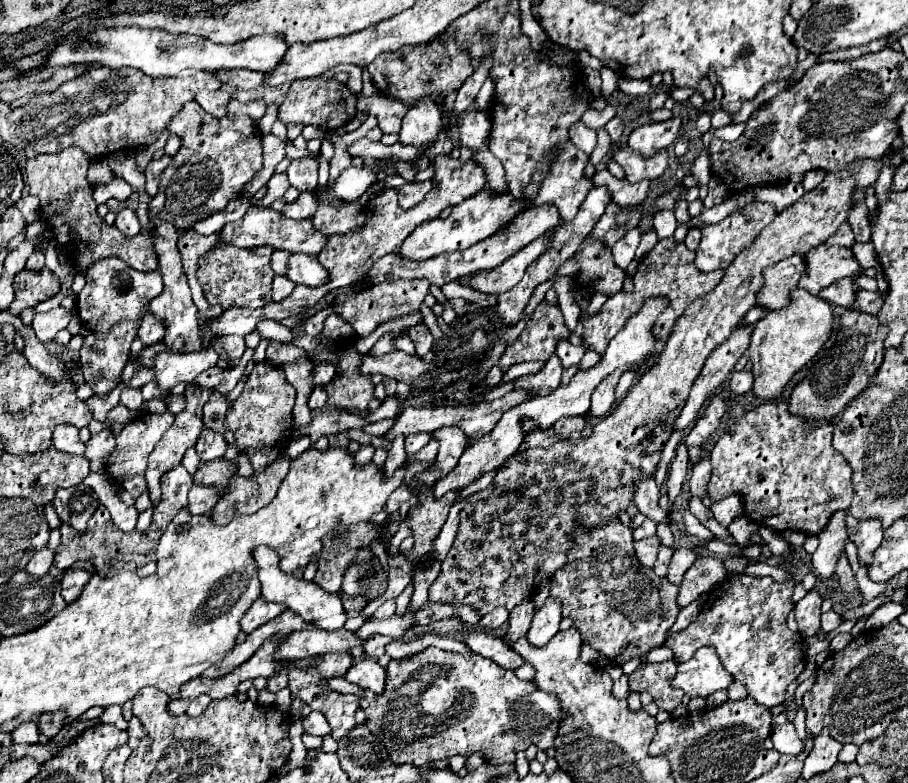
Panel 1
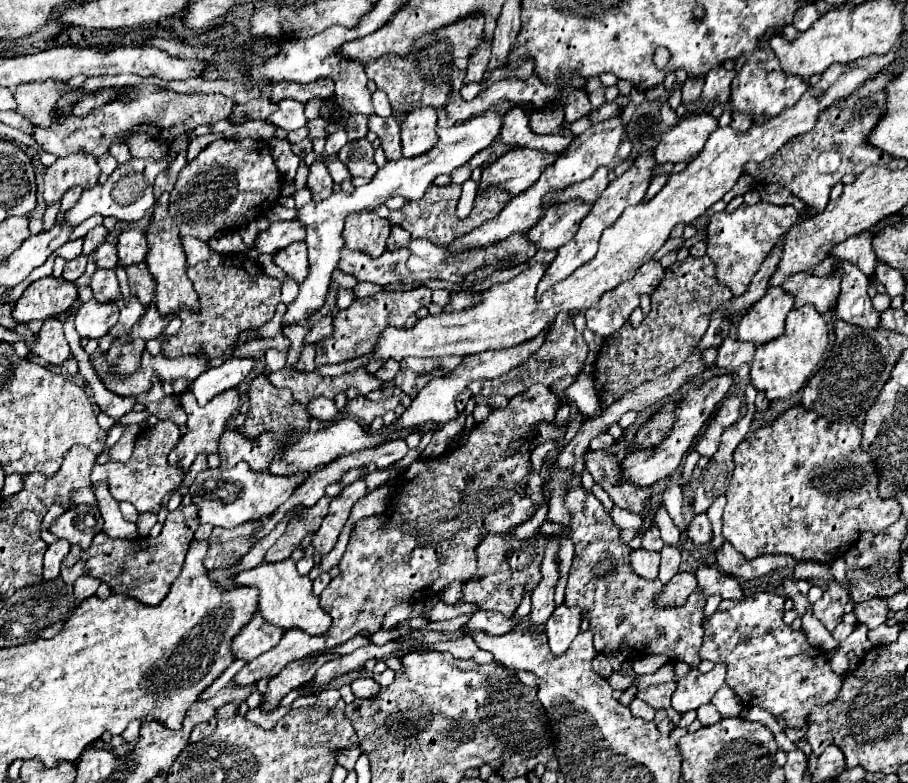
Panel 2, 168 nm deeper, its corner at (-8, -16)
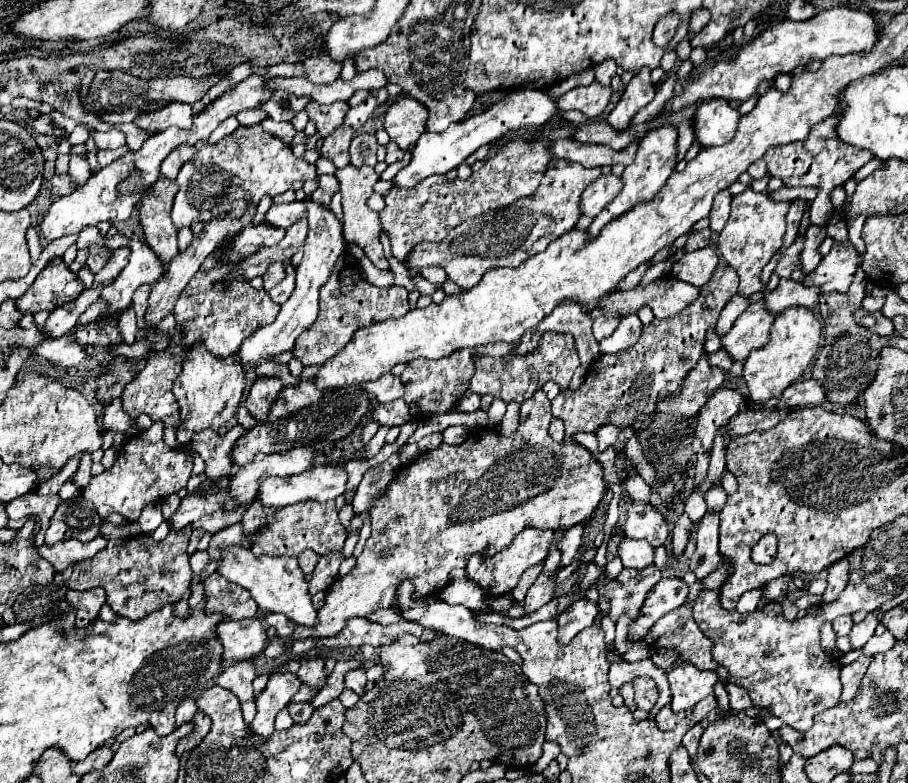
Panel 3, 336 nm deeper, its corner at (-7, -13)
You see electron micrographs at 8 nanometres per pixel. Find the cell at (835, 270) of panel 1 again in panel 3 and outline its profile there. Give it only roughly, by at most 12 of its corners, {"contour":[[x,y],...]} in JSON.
{"contour":[[781,279],[765,295],[771,313],[795,305],[813,307],[821,291],[801,281]]}

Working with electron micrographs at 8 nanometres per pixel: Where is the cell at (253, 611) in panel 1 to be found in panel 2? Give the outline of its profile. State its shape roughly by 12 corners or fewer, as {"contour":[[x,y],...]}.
{"contour":[[256,612],[232,642],[234,658],[252,662],[284,630]]}

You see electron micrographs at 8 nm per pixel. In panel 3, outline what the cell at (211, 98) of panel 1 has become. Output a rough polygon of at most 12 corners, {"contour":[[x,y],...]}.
{"contour":[[275,91],[259,105],[273,121],[291,121],[307,103]]}

